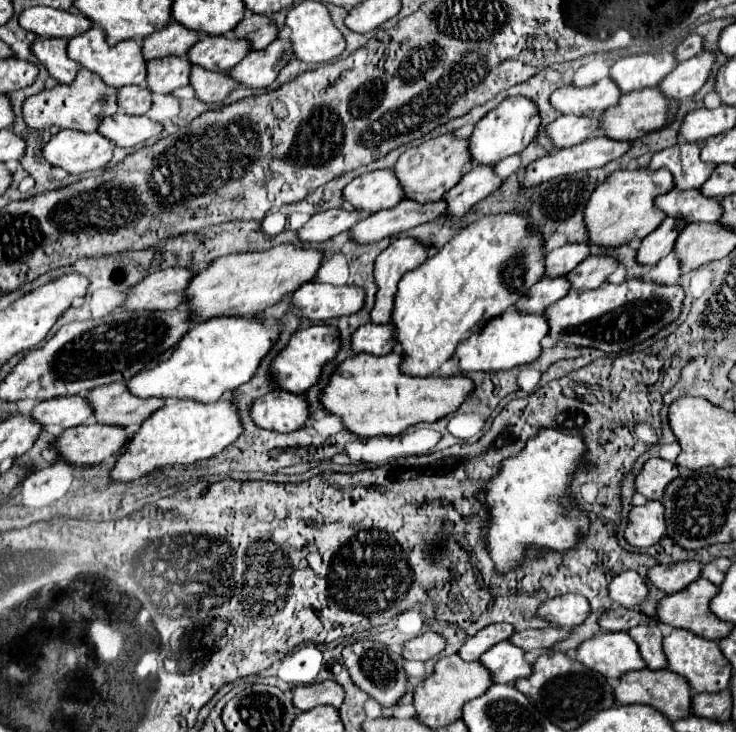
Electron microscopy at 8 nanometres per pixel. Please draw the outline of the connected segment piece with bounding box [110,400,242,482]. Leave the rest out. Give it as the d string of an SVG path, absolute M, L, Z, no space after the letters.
M168 400L164 408L158 408L144 420L140 430L124 446L124 452L116 458L110 472L112 482L134 482L154 470L176 464L194 464L220 454L242 432L242 424L234 412L232 402L218 400L216 404L176 404Z

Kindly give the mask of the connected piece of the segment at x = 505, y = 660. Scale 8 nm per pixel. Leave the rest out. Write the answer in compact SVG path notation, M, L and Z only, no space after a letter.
M504 640L492 646L488 652L484 652L480 662L486 668L490 668L494 682L500 682L500 684L526 678L532 674L532 662L526 660L526 652L516 644L512 644L510 640Z

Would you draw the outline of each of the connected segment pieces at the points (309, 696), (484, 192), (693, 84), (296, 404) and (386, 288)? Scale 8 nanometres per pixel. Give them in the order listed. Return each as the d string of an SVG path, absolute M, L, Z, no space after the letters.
M334 680L294 688L294 704L300 710L312 710L314 706L320 704L332 704L340 708L342 702L344 702L344 688Z
M474 166L444 196L444 200L446 200L444 216L450 216L450 218L464 216L476 202L480 202L482 198L492 194L494 188L500 184L502 184L502 180L496 178L492 166Z
M704 52L692 60L680 62L660 84L658 90L674 102L682 102L684 98L692 98L708 80L710 68L714 62L714 54Z
M272 390L256 398L250 406L250 418L258 428L274 432L294 432L308 420L308 406L302 396Z
M414 238L394 240L374 262L374 282L378 286L374 308L370 312L370 322L388 324L392 312L392 296L396 294L396 284L400 278L418 268L428 258L428 246L416 242Z

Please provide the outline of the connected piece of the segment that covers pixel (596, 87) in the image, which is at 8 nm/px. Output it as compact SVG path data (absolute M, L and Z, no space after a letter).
M602 78L600 82L586 88L576 88L576 86L558 88L552 94L550 104L560 114L600 118L608 106L618 104L618 98L620 90L616 88L616 84L610 78Z

